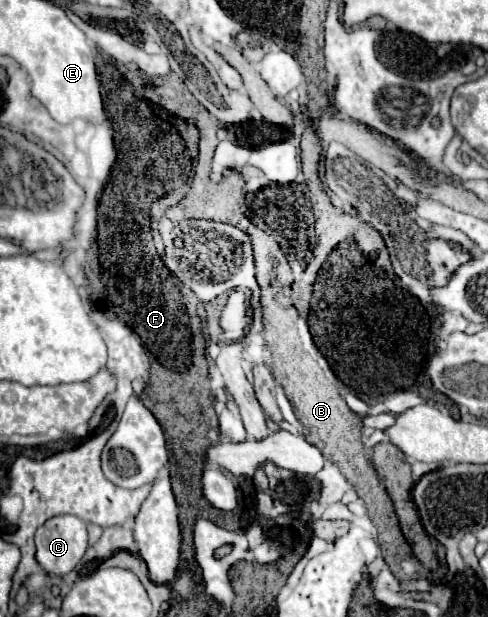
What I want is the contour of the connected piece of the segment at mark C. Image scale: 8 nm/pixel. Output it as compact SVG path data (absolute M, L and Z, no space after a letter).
M74 515L52 517L36 531L36 561L48 575L70 573L86 549L86 523Z

